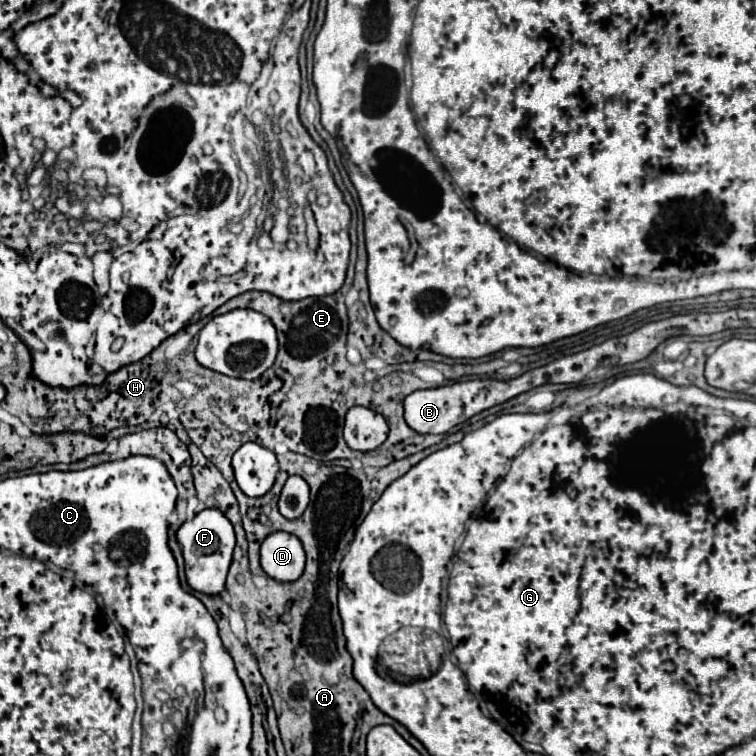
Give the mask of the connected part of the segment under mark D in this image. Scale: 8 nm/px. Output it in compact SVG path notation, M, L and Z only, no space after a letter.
M285 531L271 533L261 543L261 567L275 581L297 581L305 569L305 551L301 541Z

